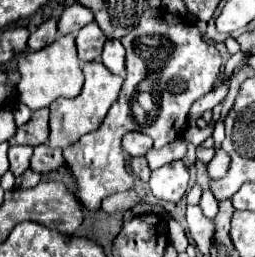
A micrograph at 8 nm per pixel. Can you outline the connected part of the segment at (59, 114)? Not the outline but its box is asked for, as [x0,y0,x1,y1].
[49,61,123,149]

